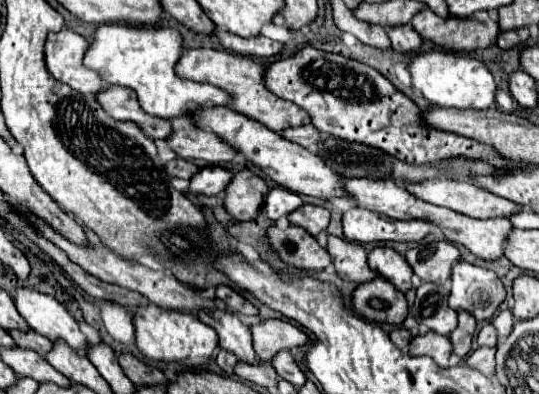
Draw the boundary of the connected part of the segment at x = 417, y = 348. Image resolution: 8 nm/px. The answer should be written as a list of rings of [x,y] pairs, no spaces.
[[[428,332],[424,336],[414,336],[410,340],[410,356],[430,356],[438,366],[446,368],[452,354],[452,344],[446,336]]]

